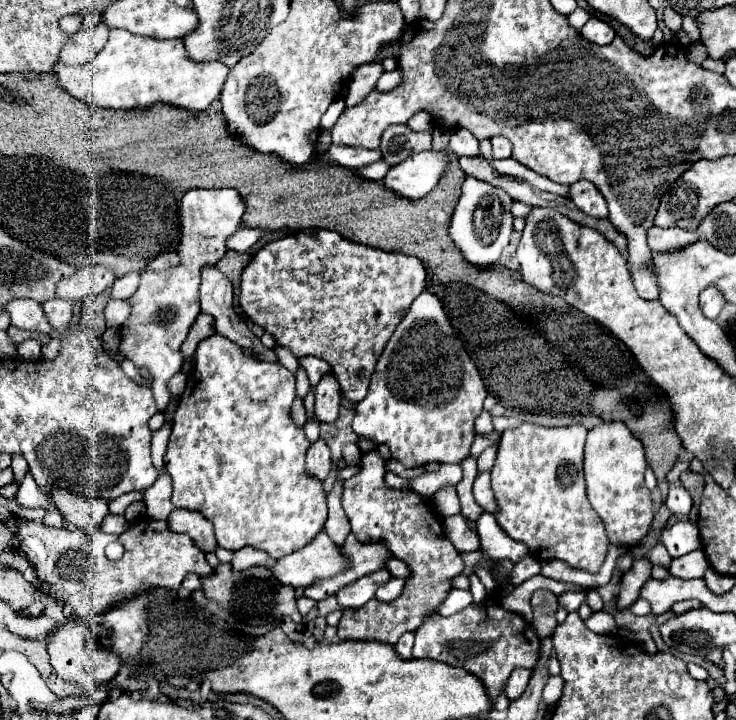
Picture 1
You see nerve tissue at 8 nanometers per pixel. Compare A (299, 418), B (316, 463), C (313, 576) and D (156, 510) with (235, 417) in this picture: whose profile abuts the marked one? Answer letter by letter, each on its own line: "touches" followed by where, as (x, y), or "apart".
A: touches (291, 416)
B: touches (305, 466)
C: touches (300, 547)
D: touches (172, 487)

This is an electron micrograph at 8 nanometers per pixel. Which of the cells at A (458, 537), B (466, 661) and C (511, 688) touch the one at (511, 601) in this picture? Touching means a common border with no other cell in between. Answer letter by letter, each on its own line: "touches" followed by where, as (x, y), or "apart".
A: apart
B: touches (512, 611)
C: apart

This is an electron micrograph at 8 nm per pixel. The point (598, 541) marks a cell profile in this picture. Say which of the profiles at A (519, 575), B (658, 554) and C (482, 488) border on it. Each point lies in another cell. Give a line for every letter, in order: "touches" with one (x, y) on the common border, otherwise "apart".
A: touches (535, 557)
B: apart
C: touches (492, 491)

